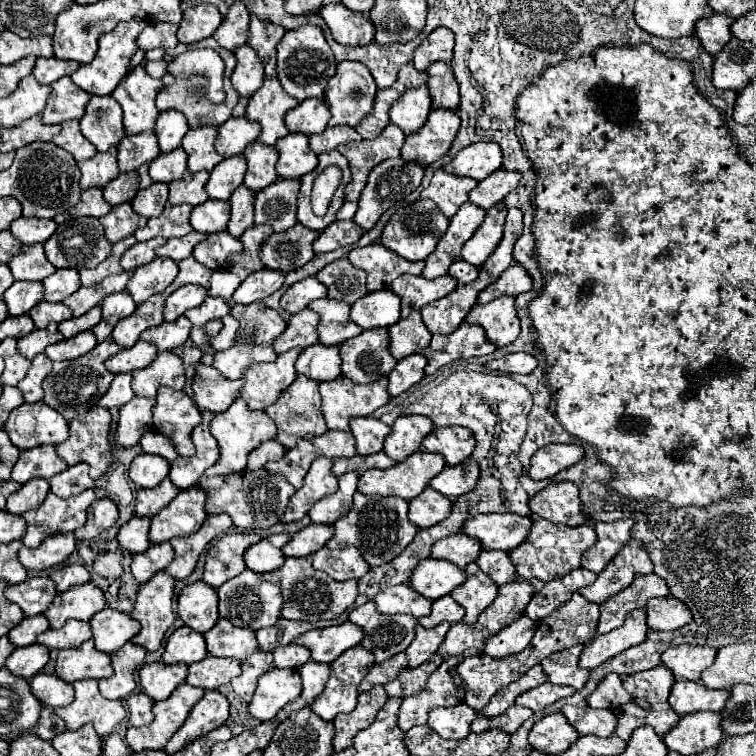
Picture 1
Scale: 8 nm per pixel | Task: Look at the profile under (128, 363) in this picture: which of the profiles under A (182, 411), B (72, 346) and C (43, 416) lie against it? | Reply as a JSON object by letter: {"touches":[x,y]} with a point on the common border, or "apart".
{"A":"apart","B":"apart","C":"apart"}

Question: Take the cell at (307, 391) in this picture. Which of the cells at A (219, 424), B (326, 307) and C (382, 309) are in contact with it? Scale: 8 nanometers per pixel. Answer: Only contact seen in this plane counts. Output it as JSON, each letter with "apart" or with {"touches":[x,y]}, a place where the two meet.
{"A":{"touches":[272,422]},"B":"apart","C":"apart"}

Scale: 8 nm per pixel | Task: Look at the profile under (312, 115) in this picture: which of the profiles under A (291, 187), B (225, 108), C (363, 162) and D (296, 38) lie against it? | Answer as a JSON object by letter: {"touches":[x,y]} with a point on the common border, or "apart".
{"A":"apart","B":"apart","C":"apart","D":{"touches":[311,97]}}

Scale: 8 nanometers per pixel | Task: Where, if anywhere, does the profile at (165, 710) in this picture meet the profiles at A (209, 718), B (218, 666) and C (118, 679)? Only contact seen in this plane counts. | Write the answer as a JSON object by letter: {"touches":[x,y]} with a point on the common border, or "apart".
{"A":{"touches":[185,720]},"B":{"touches":[195,686]},"C":"apart"}

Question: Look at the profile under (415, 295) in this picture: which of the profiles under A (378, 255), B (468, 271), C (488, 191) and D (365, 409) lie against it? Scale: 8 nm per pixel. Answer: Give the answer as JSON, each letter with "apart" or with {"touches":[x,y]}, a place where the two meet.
{"A":{"touches":[400,275]},"B":{"touches":[453,277]},"C":"apart","D":"apart"}

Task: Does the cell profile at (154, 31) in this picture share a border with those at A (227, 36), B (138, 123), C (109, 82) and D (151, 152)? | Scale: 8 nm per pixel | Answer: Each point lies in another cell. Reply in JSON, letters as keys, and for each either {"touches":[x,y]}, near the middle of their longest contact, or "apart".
{"A":"apart","B":{"touches":[155,48]},"C":{"touches":[138,36]},"D":"apart"}

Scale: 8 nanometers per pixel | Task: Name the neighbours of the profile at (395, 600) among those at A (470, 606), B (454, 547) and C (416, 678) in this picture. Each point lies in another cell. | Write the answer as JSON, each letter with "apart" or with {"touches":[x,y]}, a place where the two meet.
{"A":"apart","B":"apart","C":"apart"}

